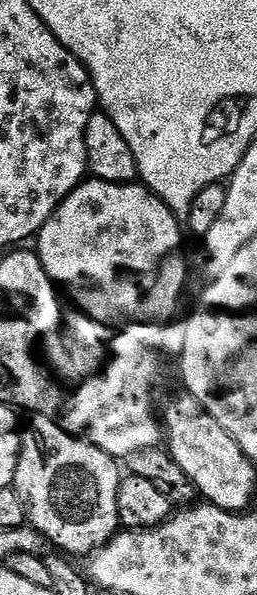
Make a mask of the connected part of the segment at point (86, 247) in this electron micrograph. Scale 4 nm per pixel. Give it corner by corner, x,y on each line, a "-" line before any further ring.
84,180
39,229
37,253
51,281
64,291
67,289
76,302
72,303
87,317
108,328
135,328
131,326
142,322
162,323
179,306
187,274
189,278
189,266
187,270
183,259
182,233
180,219
146,186
135,182

